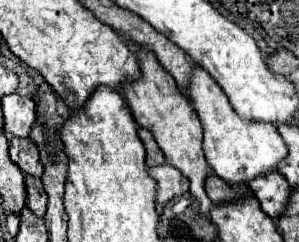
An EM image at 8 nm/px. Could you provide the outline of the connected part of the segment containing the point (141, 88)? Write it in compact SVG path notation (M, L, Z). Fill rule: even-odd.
M133 45L131 49L137 53L137 63L141 67L141 77L135 81L123 81L123 95L127 99L127 105L139 123L139 127L145 127L153 133L157 145L165 153L165 159L169 165L177 167L183 175L187 175L191 183L191 195L199 201L199 213L209 215L213 203L205 193L205 179L209 175L209 165L205 161L203 149L201 149L201 121L191 105L191 101L179 91L175 79L159 65L153 51L149 51L143 45Z

